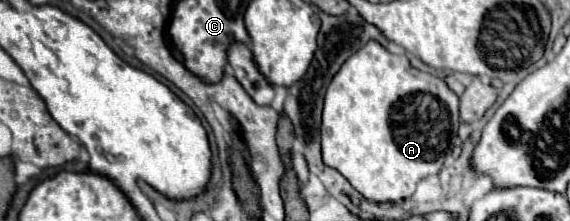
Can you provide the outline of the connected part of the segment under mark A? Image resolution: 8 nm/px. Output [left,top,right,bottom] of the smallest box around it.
[320,42,458,202]

